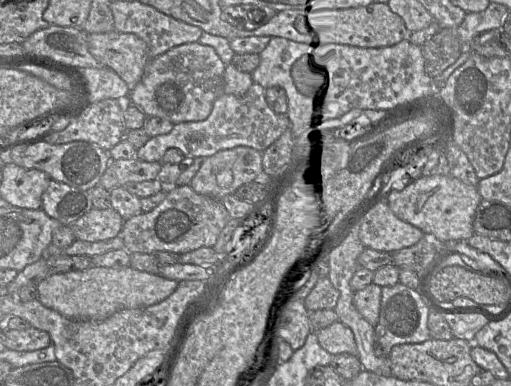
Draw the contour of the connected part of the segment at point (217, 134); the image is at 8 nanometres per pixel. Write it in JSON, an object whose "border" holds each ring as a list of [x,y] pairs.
{"border":[[[253,82],[243,96],[222,94],[213,103],[210,115],[202,121],[174,124],[173,129],[163,135],[150,138],[136,150],[135,157],[142,161],[162,162],[166,151],[179,149],[185,157],[209,157],[218,151],[238,146],[252,147],[263,152],[290,126],[287,114],[278,114],[267,103],[265,89]]]}

